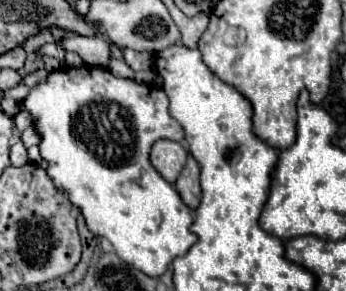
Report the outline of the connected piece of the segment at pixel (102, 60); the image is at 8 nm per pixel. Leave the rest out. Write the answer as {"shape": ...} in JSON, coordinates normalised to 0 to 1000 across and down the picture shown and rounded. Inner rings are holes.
{"shape":[[[205,127],[194,141],[171,141],[194,175],[223,182],[251,223],[309,230],[321,210],[315,148],[298,127]]]}

